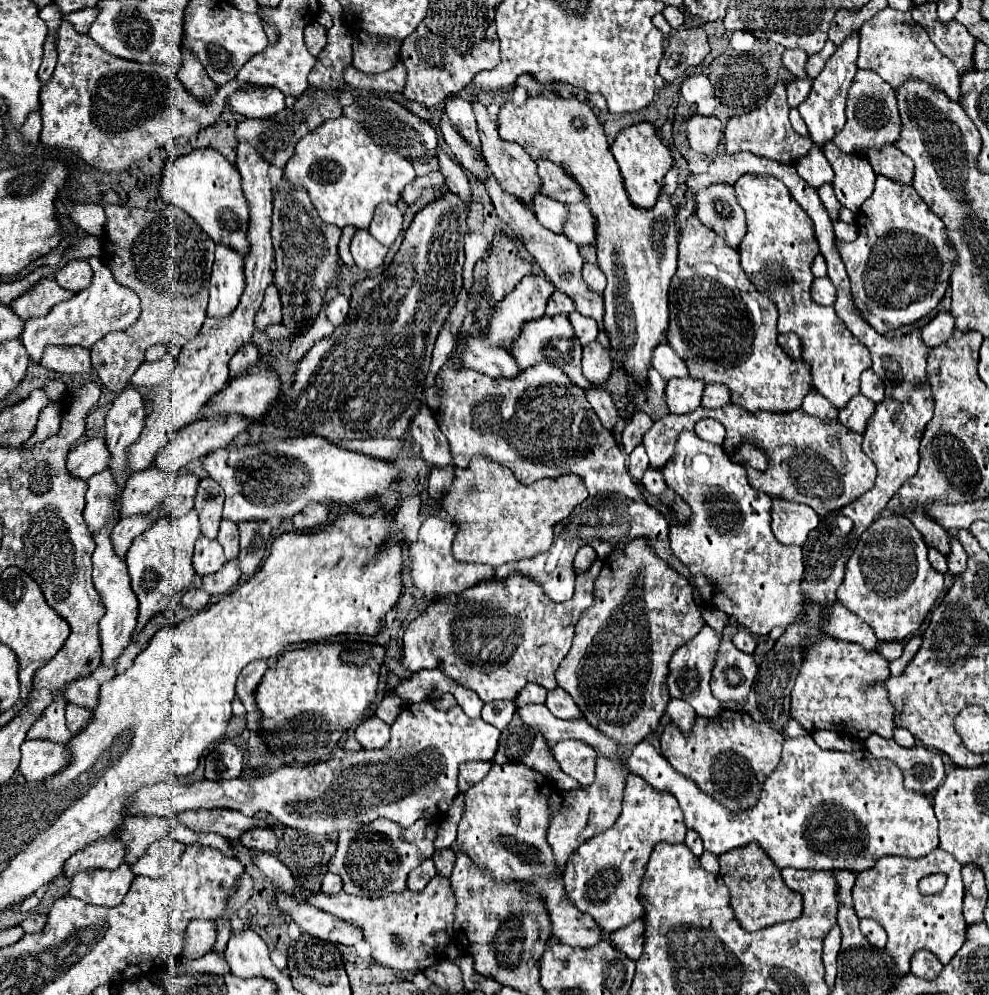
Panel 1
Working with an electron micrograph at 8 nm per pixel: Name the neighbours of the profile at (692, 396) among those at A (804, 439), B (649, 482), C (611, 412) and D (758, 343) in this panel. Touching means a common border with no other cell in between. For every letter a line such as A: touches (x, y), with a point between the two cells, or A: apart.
A: touches (685, 412)
B: apart
C: apart
D: touches (697, 378)

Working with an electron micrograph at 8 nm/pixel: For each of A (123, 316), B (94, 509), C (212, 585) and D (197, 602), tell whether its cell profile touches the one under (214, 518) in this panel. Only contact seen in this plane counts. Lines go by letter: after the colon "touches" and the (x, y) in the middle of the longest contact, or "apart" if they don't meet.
A: apart
B: apart
C: apart
D: apart

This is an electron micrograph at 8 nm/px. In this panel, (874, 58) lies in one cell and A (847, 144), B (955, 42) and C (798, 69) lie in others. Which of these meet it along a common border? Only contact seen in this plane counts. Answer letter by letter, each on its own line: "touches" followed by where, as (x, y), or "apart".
A: touches (879, 76)
B: touches (935, 44)
C: apart

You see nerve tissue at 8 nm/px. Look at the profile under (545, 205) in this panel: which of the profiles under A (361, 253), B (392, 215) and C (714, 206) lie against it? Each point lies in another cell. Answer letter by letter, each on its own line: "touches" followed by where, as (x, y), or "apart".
A: apart
B: apart
C: apart

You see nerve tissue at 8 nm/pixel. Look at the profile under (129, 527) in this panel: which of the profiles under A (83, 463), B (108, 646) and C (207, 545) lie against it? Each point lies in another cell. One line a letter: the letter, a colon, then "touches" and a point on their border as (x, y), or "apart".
A: apart
B: touches (112, 546)
C: apart

